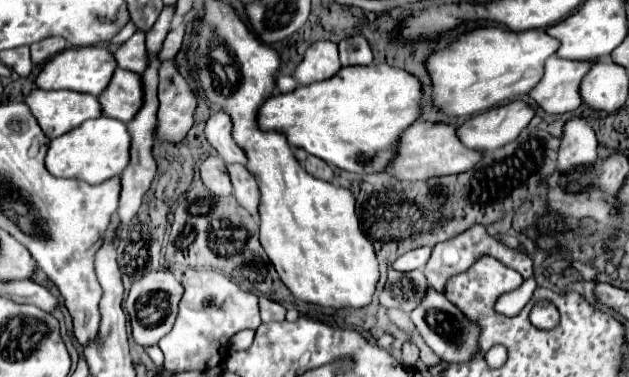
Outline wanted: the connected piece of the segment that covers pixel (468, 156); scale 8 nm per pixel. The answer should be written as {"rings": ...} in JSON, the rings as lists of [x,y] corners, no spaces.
{"rings":[[[416,121],[406,129],[406,133],[400,139],[398,153],[392,161],[392,173],[400,179],[418,181],[426,177],[442,177],[442,175],[458,175],[466,169],[472,169],[482,157],[482,151],[466,149],[462,141],[458,141],[456,133],[458,125],[448,123],[432,123],[432,121]]]}

